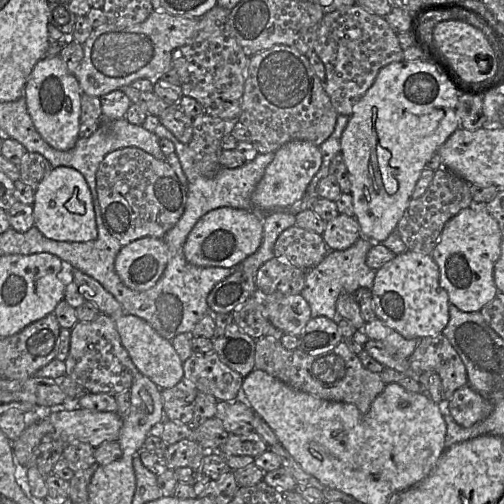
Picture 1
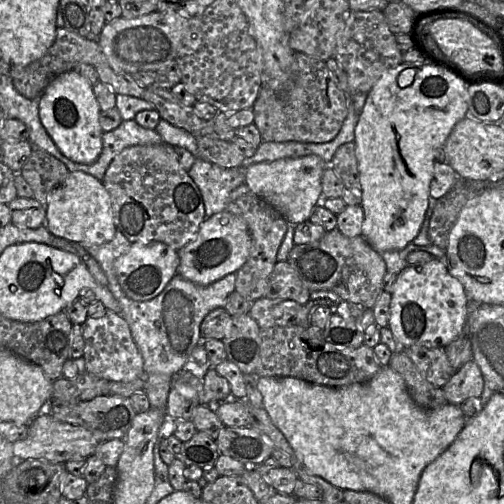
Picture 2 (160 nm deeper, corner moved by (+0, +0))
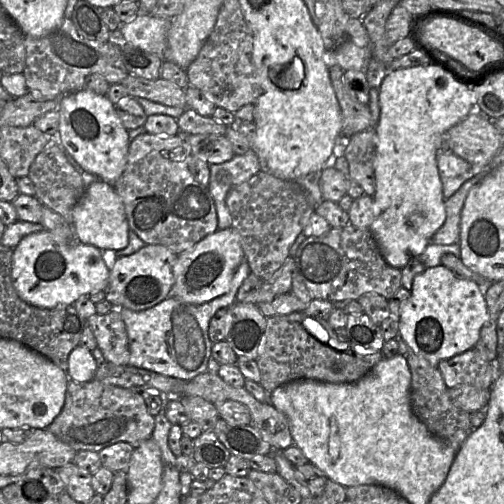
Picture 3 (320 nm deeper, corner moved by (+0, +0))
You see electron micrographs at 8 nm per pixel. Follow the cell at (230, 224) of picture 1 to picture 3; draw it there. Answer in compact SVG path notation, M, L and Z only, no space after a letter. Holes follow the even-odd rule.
M218 229L178 256L171 296L189 304L203 304L220 297L230 290L234 274L243 260L241 239L236 230Z

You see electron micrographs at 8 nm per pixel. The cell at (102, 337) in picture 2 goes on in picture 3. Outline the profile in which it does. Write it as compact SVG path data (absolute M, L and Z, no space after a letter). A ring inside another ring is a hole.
M111 310L107 314L94 314L87 319L87 325L105 361L116 365L129 364L128 335L119 312Z

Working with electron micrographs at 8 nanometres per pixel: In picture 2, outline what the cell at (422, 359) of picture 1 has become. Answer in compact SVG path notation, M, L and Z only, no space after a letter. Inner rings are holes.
M471 360L457 369L442 389L448 402L460 405L468 398L480 397L483 387L480 368Z

